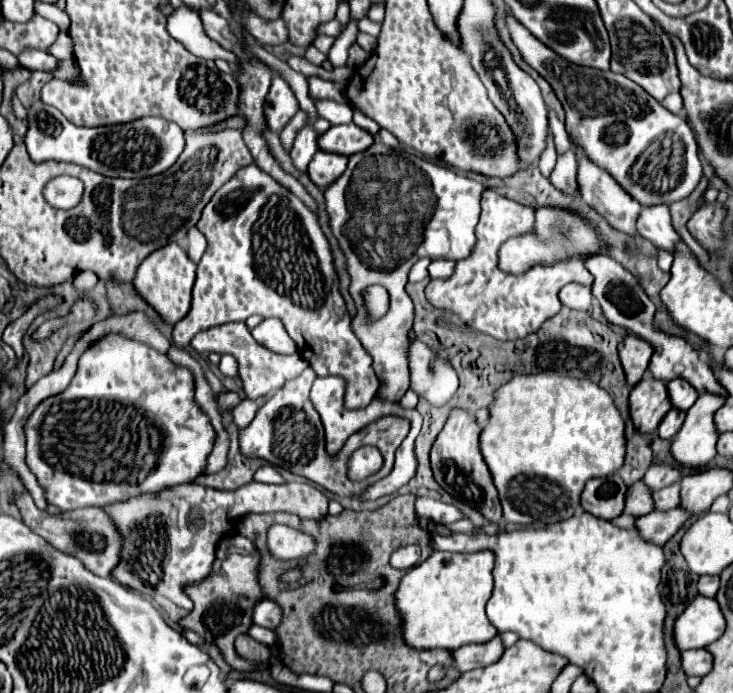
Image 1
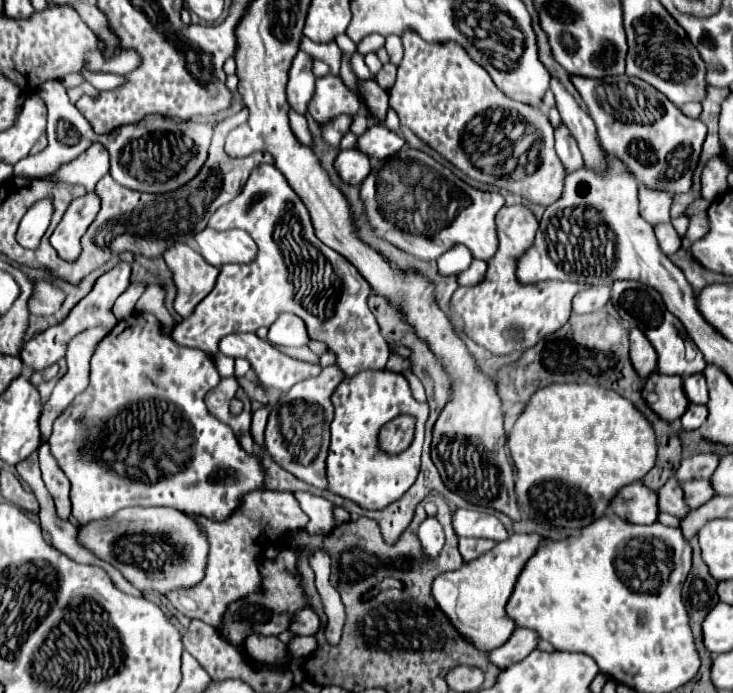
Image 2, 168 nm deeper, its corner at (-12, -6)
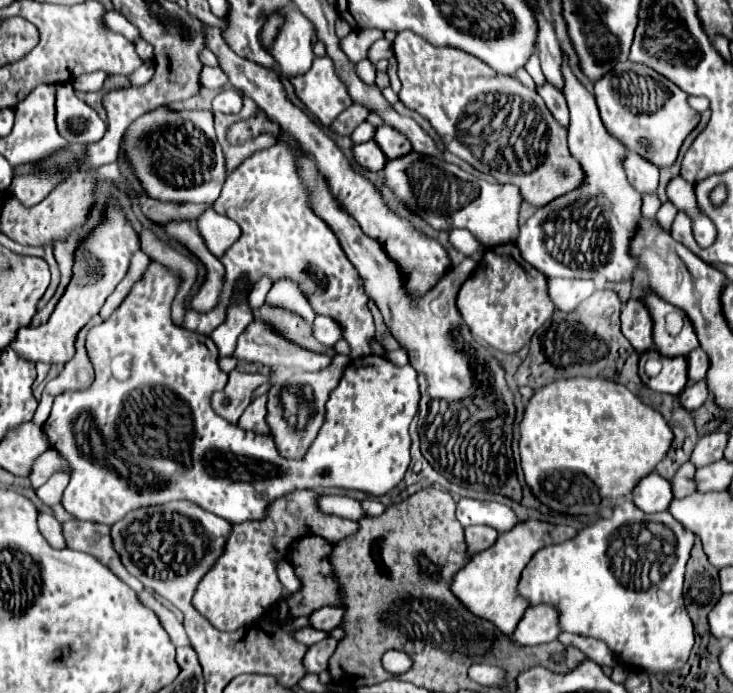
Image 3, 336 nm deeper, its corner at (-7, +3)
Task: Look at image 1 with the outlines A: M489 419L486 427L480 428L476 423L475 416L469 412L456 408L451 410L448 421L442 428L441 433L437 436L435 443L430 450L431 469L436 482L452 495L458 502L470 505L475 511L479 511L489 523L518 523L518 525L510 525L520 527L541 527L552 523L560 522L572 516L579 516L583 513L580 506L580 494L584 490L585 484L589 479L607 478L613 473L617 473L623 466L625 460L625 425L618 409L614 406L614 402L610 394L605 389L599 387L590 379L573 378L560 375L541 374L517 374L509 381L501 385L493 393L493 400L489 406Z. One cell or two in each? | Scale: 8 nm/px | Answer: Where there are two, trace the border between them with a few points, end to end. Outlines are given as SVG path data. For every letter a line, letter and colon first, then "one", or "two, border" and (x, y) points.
A: two, border (481, 429), (478, 435), (478, 449), (497, 491), (502, 509), (502, 522)

